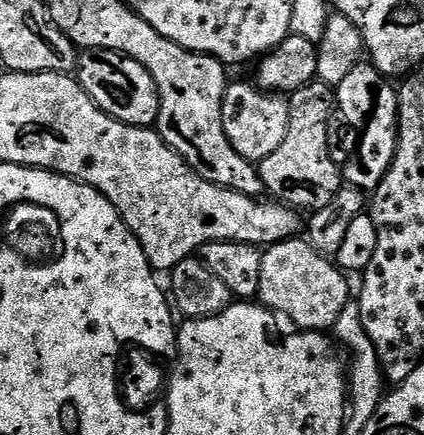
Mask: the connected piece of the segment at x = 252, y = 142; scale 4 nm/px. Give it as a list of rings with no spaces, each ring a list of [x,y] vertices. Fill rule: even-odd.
[[[238,81],[227,84],[226,94],[224,95],[224,103],[222,104],[222,118],[224,119],[224,135],[228,135],[228,143],[232,143],[232,147],[236,147],[238,154],[246,161],[257,163],[263,161],[268,155],[272,155],[272,151],[276,151],[276,147],[280,147],[280,143],[284,143],[284,135],[288,135],[288,119],[290,118],[290,102],[285,96],[269,92],[258,88],[257,84],[250,83],[245,85],[244,82]]]

